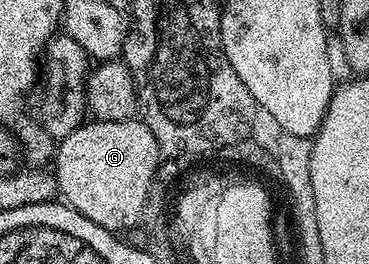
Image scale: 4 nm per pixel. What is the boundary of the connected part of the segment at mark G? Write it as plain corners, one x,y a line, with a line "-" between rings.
141,119
87,121
74,129
66,139
59,141
57,148
58,152
54,154
57,191
69,207
108,231
123,232
141,223
149,188
162,156
157,139

